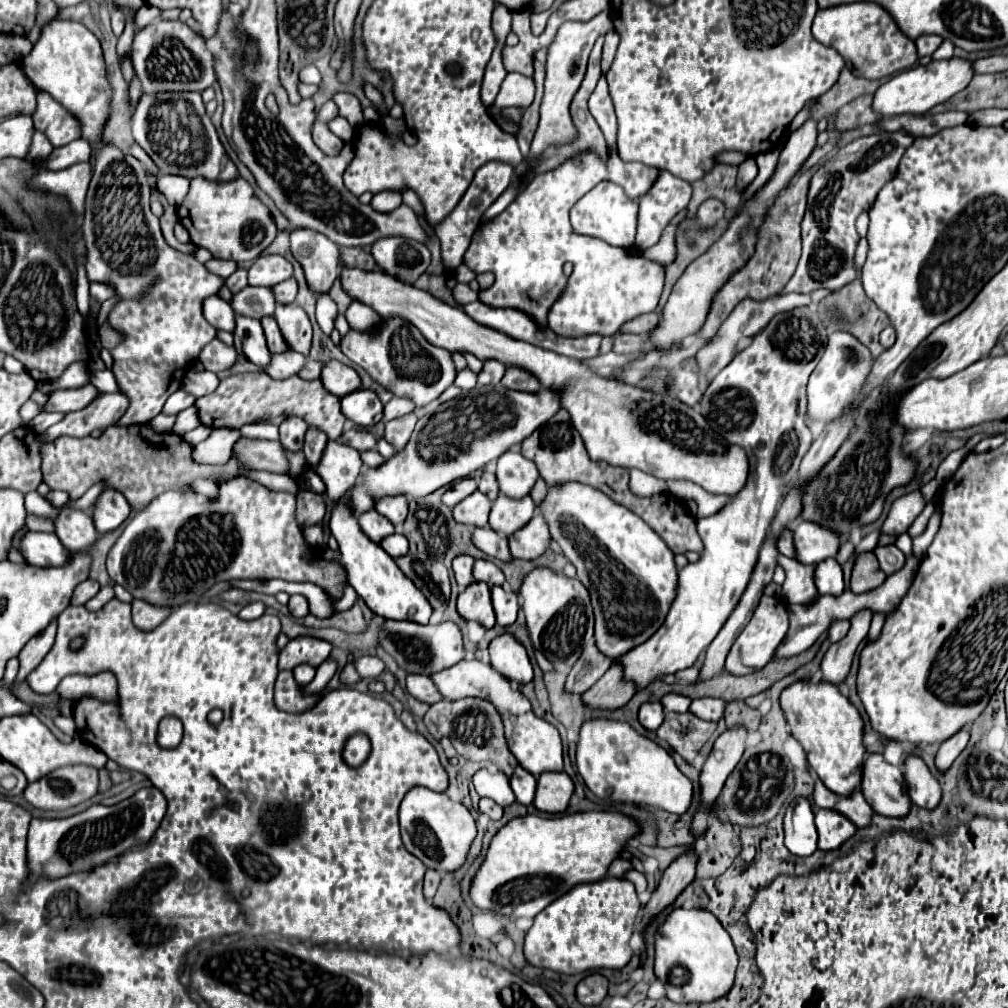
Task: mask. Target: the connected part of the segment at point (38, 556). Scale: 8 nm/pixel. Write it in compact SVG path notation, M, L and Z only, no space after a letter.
M28 531L20 541L20 553L26 563L38 567L60 567L68 561L68 551L52 533Z

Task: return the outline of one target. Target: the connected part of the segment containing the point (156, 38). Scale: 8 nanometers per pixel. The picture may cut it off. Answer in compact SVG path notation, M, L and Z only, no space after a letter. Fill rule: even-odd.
M156 21L134 35L134 45L130 53L134 73L142 83L142 93L162 93L162 91L198 91L212 87L216 83L214 75L214 55L206 49L206 41L198 39L190 27L182 21Z

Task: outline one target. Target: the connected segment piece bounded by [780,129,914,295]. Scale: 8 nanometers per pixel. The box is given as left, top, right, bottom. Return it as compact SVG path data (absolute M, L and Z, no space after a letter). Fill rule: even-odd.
M902 129L894 133L872 133L840 147L836 155L824 161L808 185L808 205L802 223L802 257L796 273L780 295L808 295L816 289L838 291L858 277L854 269L854 251L860 239L856 233L856 219L862 211L872 207L878 191L896 175L898 163L912 141L914 137Z

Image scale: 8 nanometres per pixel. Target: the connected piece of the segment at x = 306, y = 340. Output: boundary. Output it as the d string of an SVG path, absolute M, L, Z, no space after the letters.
M276 305L274 319L292 351L308 357L312 345L312 325L308 315L298 305Z

